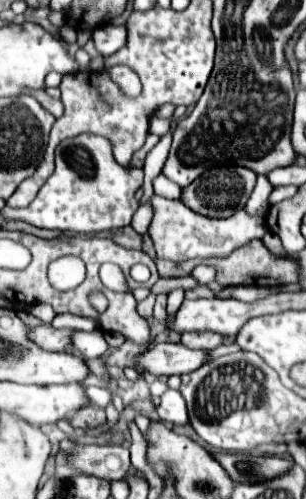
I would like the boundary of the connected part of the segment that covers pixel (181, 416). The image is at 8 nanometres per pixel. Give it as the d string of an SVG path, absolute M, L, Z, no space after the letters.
M169 389L163 397L161 397L161 405L157 407L157 415L161 421L171 423L171 425L187 425L187 409L185 409L185 401L181 397L181 393Z

